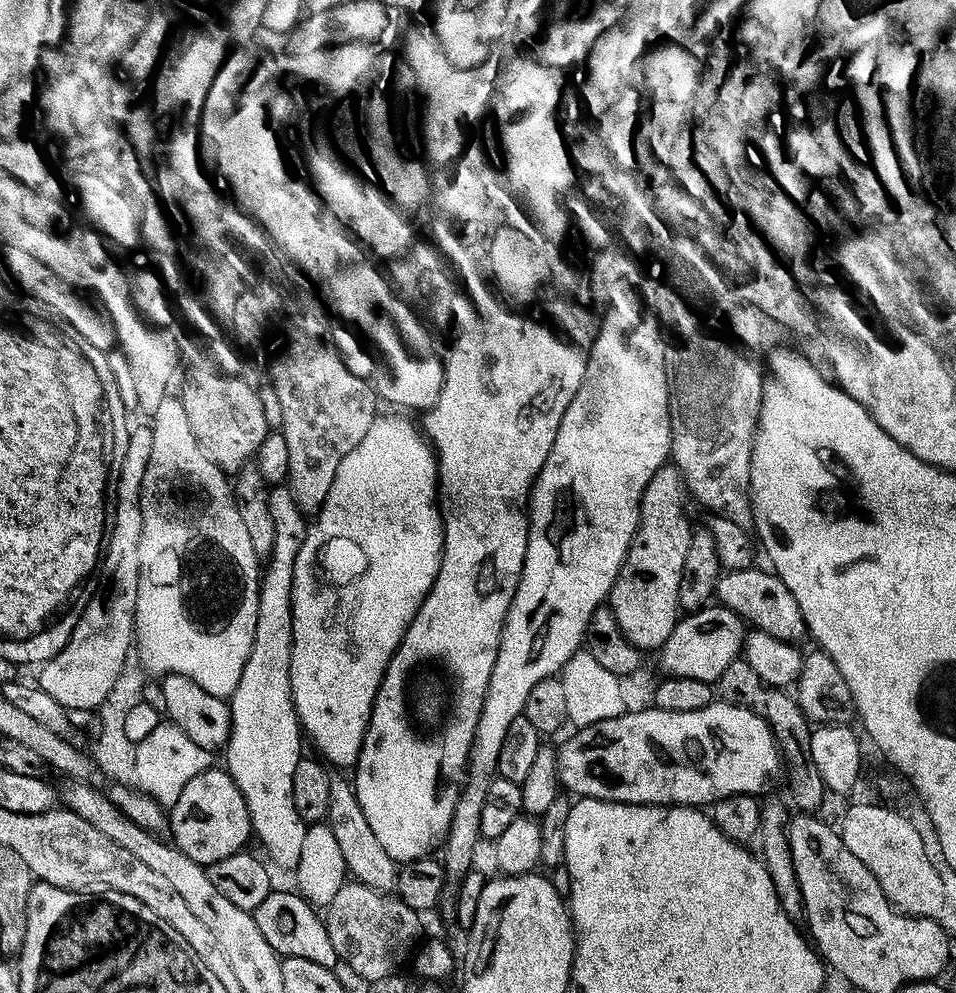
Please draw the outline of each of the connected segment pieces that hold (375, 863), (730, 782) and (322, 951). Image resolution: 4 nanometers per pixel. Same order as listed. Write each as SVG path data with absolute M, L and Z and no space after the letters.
M336 775L331 777L326 826L334 834L338 847L342 849L345 869L357 885L370 886L373 892L391 893L395 889L397 861L392 860L390 854L386 854L374 830L370 830L370 822L366 822L366 814L362 814L362 806L358 806L356 789L351 779L343 780Z
M713 702L702 706L702 710L662 710L655 706L647 706L641 712L632 712L632 710L626 710L618 718L606 718L606 722L598 722L597 724L592 724L588 728L582 728L576 731L573 731L571 734L572 737L565 742L564 745L559 745L558 751L556 753L557 758L557 774L559 776L559 783L567 789L573 797L576 798L587 798L590 800L609 800L610 802L618 802L619 804L662 804L665 806L711 806L715 800L721 800L727 796L737 796L738 794L746 794L747 796L753 794L760 794L760 791L771 782L772 779L776 776L776 771L781 771L782 768L782 755L780 752L780 746L776 743L776 735L772 733L772 728L768 725L768 721L764 719L763 715L759 711L754 712L751 707L744 707L742 705L736 704L727 704L725 702Z
M272 890L267 898L254 911L258 928L266 942L273 947L281 958L293 956L294 958L306 958L310 962L318 962L318 966L326 966L335 969L338 957L334 950L332 933L329 925L324 925L324 920L319 916L317 909L309 904L299 891L278 892Z

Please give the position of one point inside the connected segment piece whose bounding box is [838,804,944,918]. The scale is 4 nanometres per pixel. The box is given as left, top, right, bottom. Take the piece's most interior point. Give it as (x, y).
(885, 842)

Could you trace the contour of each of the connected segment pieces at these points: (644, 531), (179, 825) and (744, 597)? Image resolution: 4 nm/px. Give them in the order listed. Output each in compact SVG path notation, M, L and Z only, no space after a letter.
M675 466L662 467L650 478L642 494L636 533L610 593L610 607L622 634L641 650L659 650L670 638L678 619L678 582L686 546L690 546L694 531L693 525L688 525L684 496L686 500L684 479Z
M220 766L207 768L202 774L190 778L178 794L178 802L170 809L172 816L171 843L182 850L182 854L194 862L209 866L224 858L239 853L248 836L253 835L250 810L246 810L246 798L242 790Z
M759 566L743 568L737 572L721 571L716 582L715 599L723 607L739 614L741 620L752 628L766 630L766 634L774 634L779 640L800 642L800 639L805 639L806 629L802 610L798 610L794 594L790 594L790 590L786 590L784 583L771 571L763 572Z

